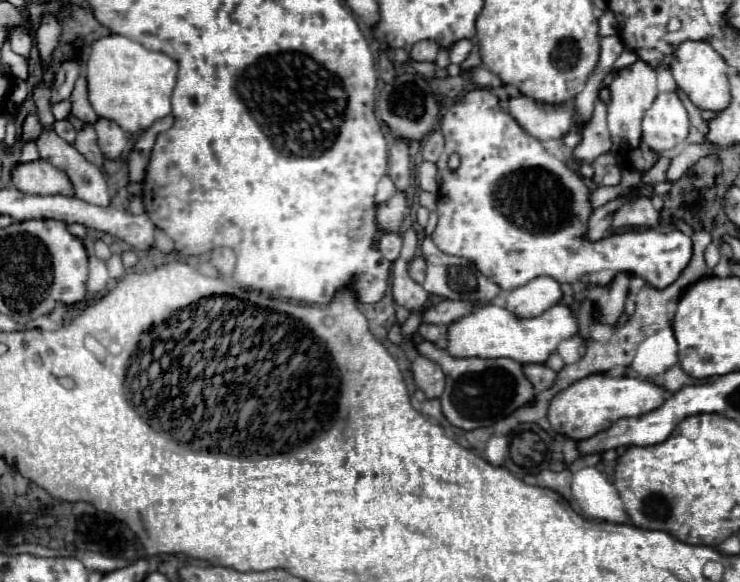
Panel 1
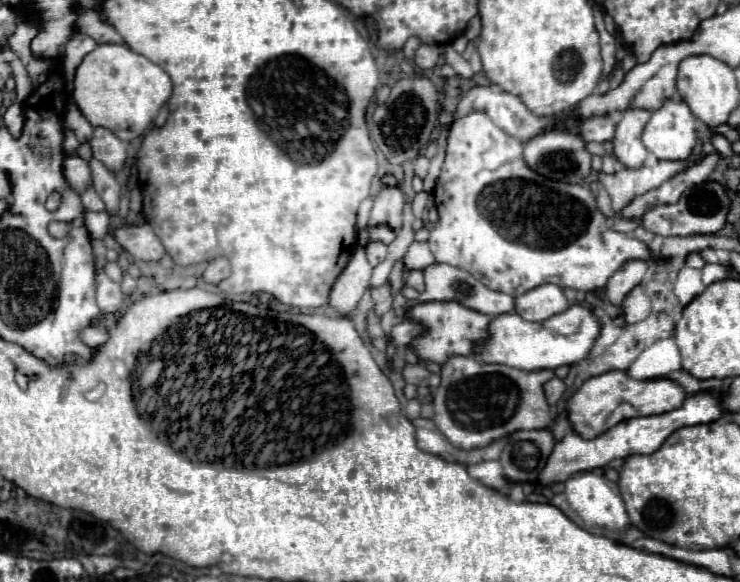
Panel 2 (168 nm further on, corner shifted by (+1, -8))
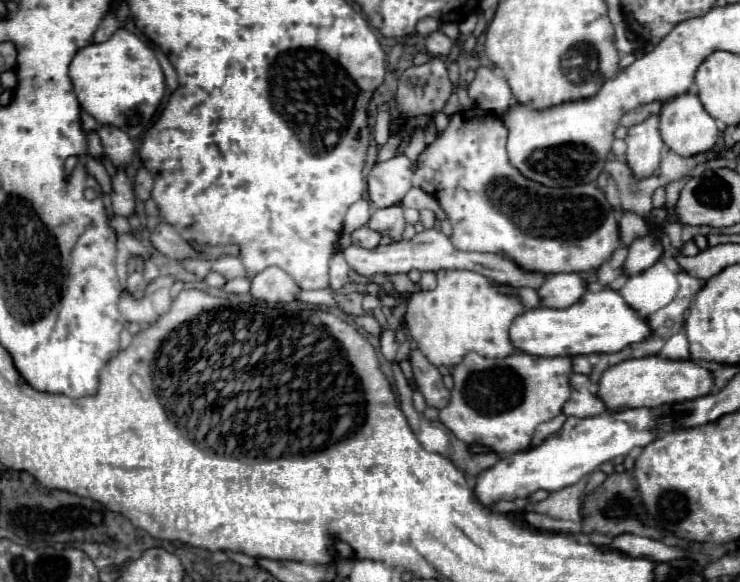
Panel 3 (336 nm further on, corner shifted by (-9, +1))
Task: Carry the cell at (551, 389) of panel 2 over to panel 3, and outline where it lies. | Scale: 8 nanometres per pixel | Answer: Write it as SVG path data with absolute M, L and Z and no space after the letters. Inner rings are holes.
M574 374L572 376L572 380L570 380L572 394L570 394L570 400L562 408L562 412L566 416L586 418L586 416L598 416L598 414L606 412L604 402L588 390L588 384L590 384L588 376L584 376L584 374Z

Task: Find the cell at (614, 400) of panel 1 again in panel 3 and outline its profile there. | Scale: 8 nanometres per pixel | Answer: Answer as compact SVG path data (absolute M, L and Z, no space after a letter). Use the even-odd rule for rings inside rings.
M644 356L624 360L602 374L598 396L606 408L616 412L622 408L658 408L664 404L686 402L712 392L712 372L692 360L664 360L662 356Z

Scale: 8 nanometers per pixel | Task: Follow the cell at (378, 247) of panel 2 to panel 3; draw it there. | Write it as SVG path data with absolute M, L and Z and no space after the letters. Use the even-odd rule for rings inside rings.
M362 226L352 232L352 244L362 246L362 248L376 248L380 244L380 234L370 230L368 226Z

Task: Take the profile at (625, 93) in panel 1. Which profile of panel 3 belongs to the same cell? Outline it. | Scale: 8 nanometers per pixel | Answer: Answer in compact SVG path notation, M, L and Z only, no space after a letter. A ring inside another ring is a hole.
M650 116L644 122L628 128L626 136L626 164L632 168L634 176L652 176L660 164L662 138L658 132L658 116Z

